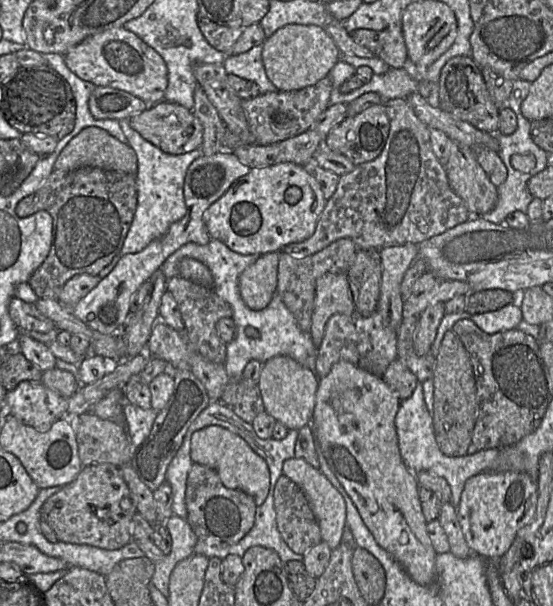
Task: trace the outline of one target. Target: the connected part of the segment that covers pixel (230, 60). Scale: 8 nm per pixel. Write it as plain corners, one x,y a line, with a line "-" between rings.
261,44
241,54
227,54
223,66
228,74
255,82
259,87
260,94
276,92
278,89
266,75
262,61
262,50

